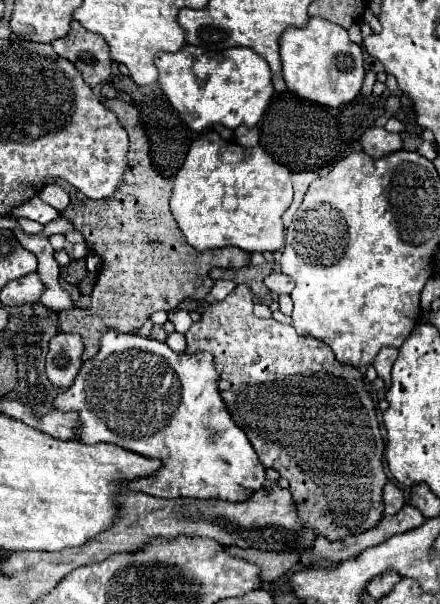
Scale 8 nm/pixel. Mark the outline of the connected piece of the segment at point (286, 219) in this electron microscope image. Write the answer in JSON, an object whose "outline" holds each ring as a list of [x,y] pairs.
{"outline":[[[301,171],[301,173],[295,173],[295,175],[293,175],[295,197],[293,197],[291,207],[289,207],[289,209],[287,209],[287,213],[283,215],[283,223],[285,223],[285,227],[291,223],[291,217],[293,217],[293,215],[295,215],[295,211],[299,209],[299,205],[301,205],[301,201],[303,201],[303,195],[305,195],[307,187],[309,187],[317,177],[319,177],[319,175],[317,175],[317,173],[311,173],[311,171]]]}

